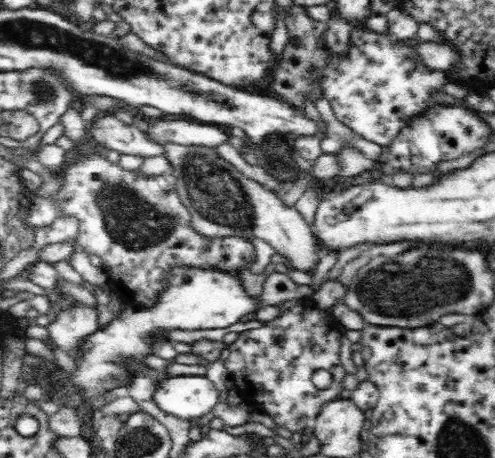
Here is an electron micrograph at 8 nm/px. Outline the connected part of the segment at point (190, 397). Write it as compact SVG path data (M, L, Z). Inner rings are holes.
M185 375L162 380L152 398L160 410L192 421L214 409L219 403L219 392L208 377Z

